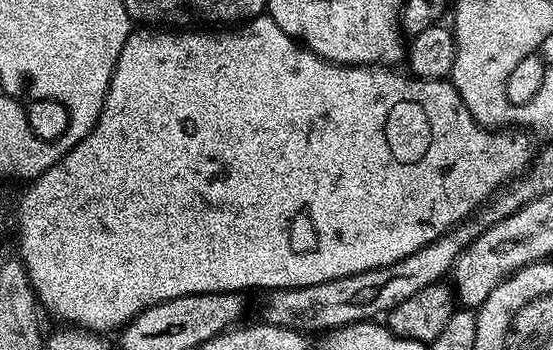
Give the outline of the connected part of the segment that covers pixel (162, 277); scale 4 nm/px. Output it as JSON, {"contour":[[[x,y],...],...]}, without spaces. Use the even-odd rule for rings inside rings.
{"contour":[[[268,16],[251,18],[250,21],[241,23],[237,28],[222,28],[219,34],[186,34],[190,32],[171,32],[166,28],[134,28],[131,29],[128,40],[116,60],[116,68],[112,72],[110,87],[104,100],[104,108],[100,112],[98,122],[67,152],[55,166],[50,166],[38,178],[26,186],[27,190],[18,198],[18,250],[17,257],[21,258],[26,265],[26,271],[30,277],[30,283],[37,296],[41,309],[50,314],[55,314],[62,324],[80,326],[84,330],[95,332],[117,331],[119,328],[131,322],[140,312],[152,308],[161,302],[167,302],[180,296],[189,294],[219,294],[220,292],[251,292],[250,290],[291,290],[292,288],[308,288],[308,284],[324,284],[324,280],[340,280],[344,276],[356,276],[356,272],[384,268],[388,264],[396,264],[404,260],[406,256],[412,256],[420,248],[432,244],[440,236],[444,236],[449,230],[459,226],[466,221],[471,214],[482,209],[495,193],[503,186],[522,177],[530,169],[531,162],[536,157],[536,149],[530,143],[531,135],[522,128],[494,128],[487,129],[479,124],[468,112],[464,100],[456,92],[454,83],[449,80],[436,78],[416,78],[409,73],[397,74],[397,69],[387,68],[382,64],[373,66],[340,66],[336,62],[330,62],[321,58],[319,54],[313,54],[307,50],[301,42],[296,42],[292,36],[284,33]]]}

